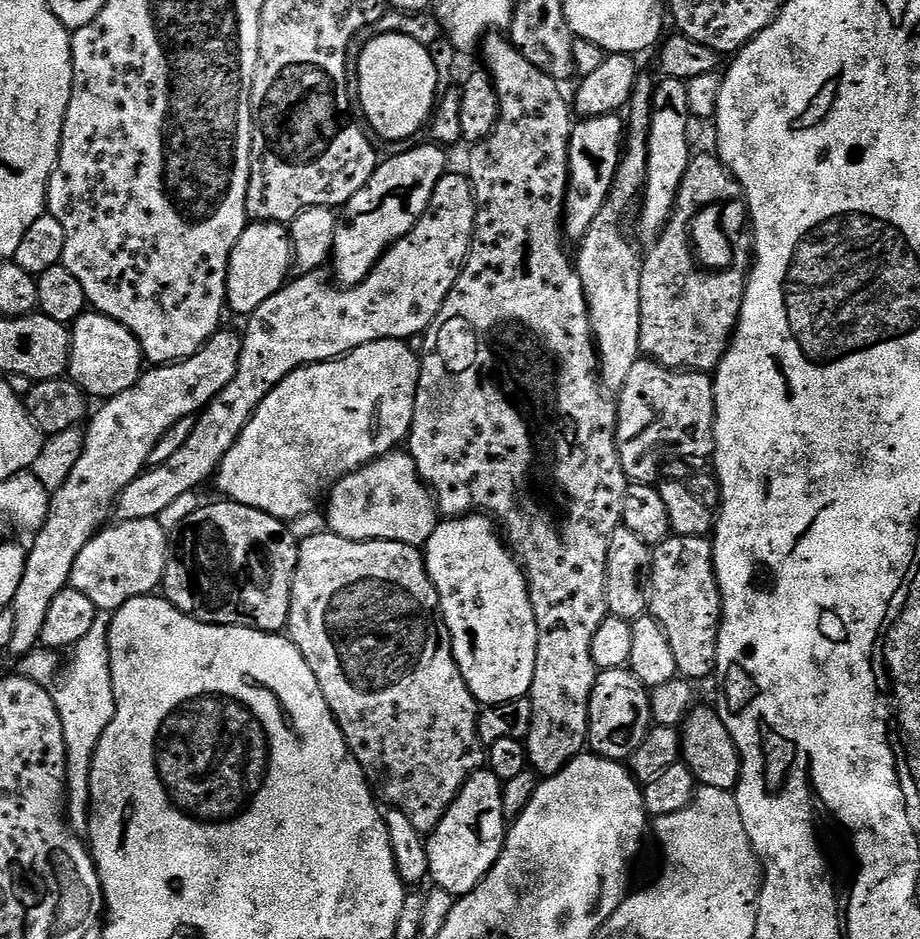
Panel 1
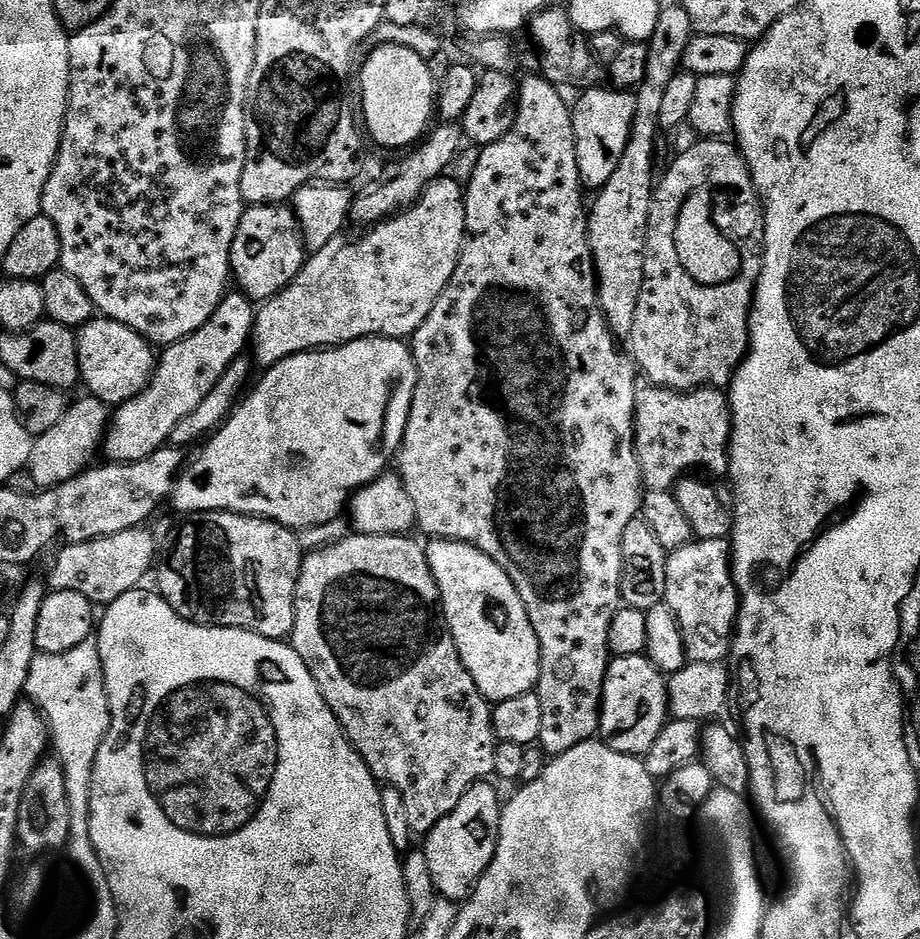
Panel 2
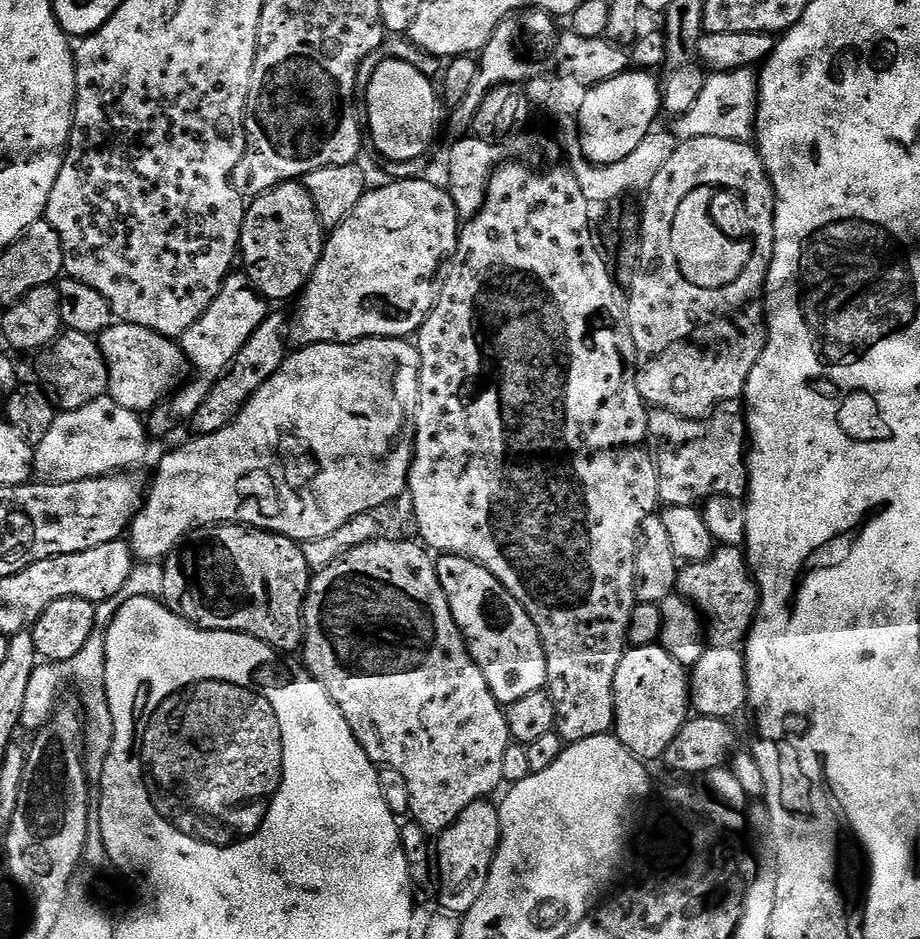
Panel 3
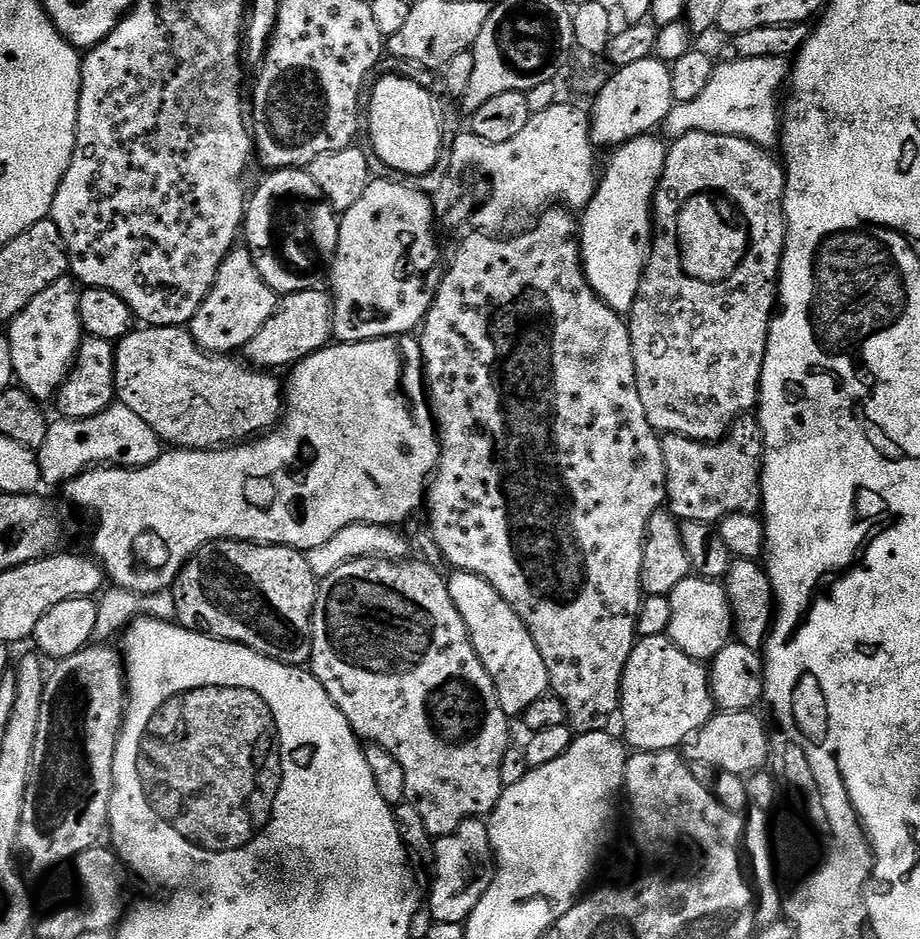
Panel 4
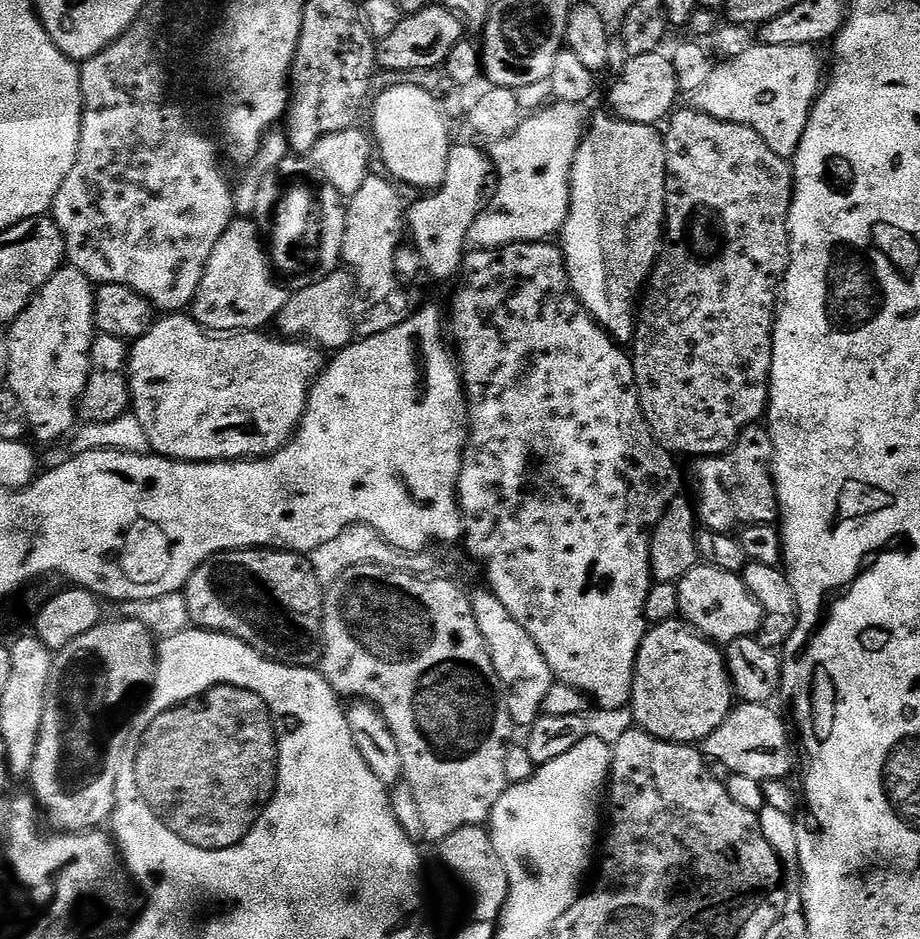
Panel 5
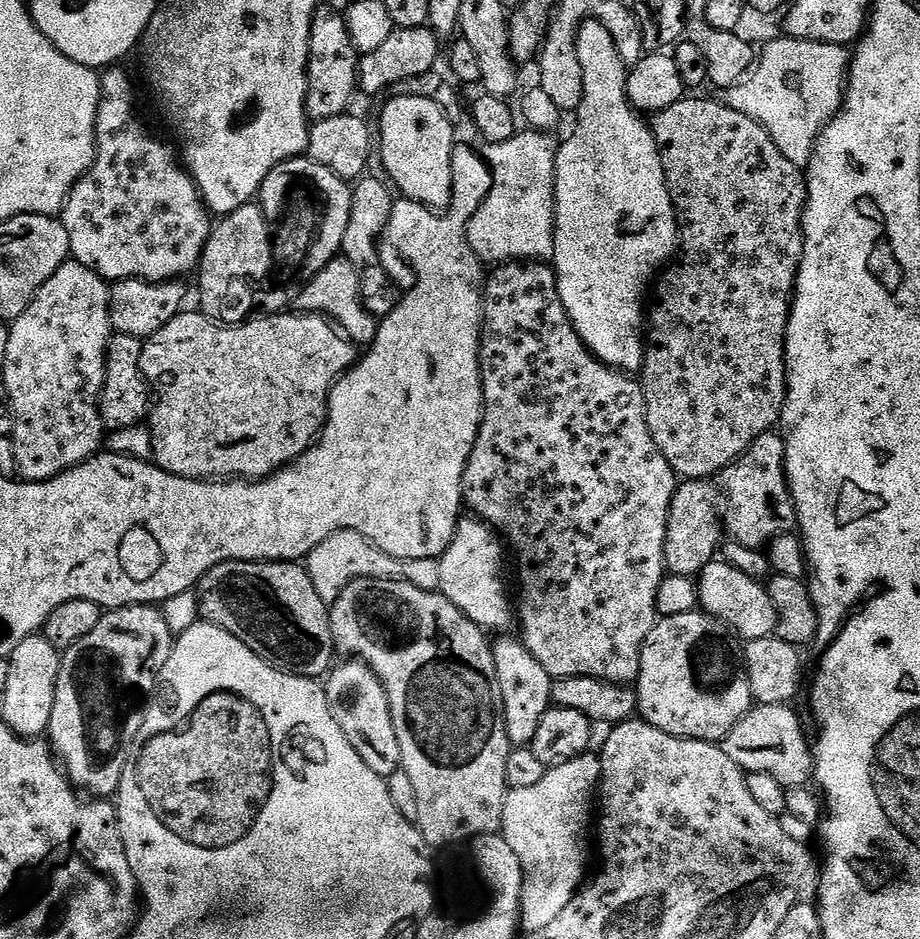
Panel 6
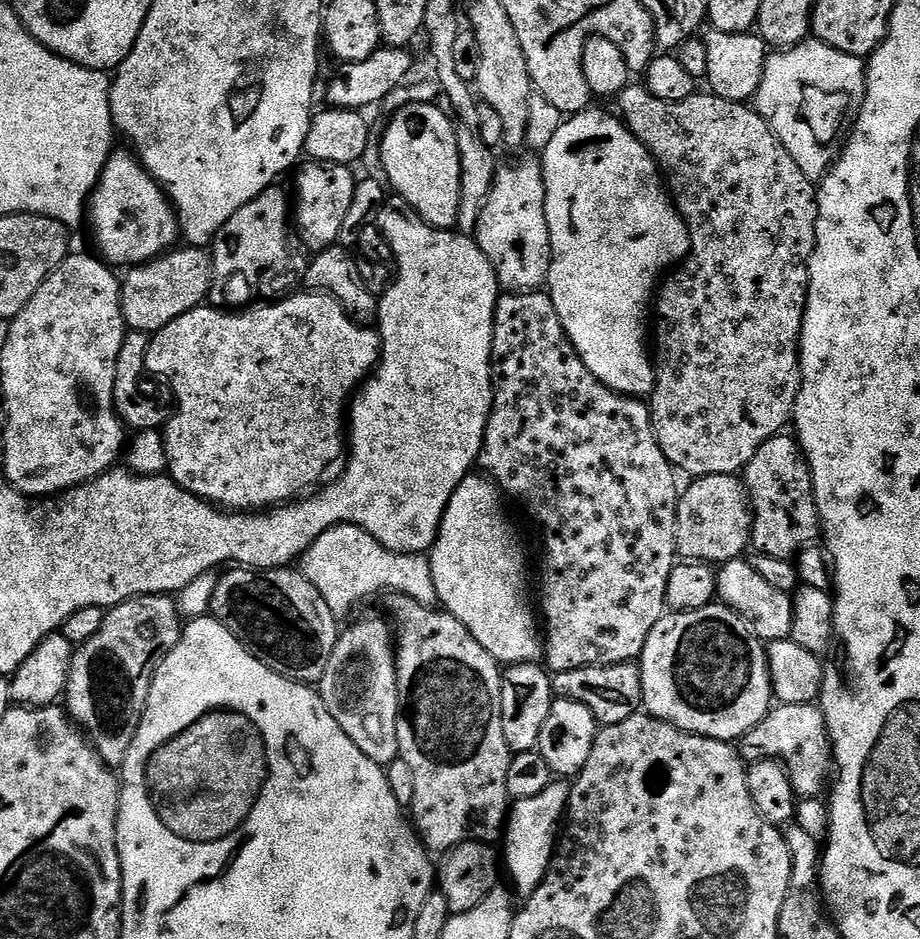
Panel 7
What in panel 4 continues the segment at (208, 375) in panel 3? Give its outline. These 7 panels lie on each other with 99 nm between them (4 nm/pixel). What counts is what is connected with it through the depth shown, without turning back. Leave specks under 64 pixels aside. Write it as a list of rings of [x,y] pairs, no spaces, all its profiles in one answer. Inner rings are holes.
[[[237,246],[228,253],[216,275],[210,294],[198,306],[190,331],[198,347],[209,354],[236,354],[262,330],[270,314],[274,314],[278,293],[270,290],[254,266],[254,260],[244,246]]]

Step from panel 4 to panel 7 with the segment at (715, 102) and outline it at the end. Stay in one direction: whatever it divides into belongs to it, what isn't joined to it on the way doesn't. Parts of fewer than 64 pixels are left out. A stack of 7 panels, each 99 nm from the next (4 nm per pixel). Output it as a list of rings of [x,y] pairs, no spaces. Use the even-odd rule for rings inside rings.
[[[809,38],[793,48],[773,51],[764,61],[764,73],[754,97],[754,107],[757,114],[770,126],[772,133],[782,142],[782,146],[786,146],[790,158],[798,162],[802,174],[810,178],[820,178],[835,164],[842,148],[842,137],[855,124],[860,114],[860,108],[864,105],[865,83],[866,64],[861,57],[834,50],[821,40]]]

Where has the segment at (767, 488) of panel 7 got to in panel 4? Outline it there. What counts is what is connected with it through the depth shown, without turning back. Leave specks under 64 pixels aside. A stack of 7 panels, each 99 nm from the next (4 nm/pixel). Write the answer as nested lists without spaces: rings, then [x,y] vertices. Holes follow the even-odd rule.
[[[745,414],[729,427],[723,437],[715,442],[691,440],[685,436],[665,435],[661,439],[664,465],[668,475],[667,511],[677,521],[689,520],[692,524],[719,525],[720,521],[735,512],[756,514],[761,511],[760,470],[764,458],[764,435],[760,429],[760,421],[755,415]]]

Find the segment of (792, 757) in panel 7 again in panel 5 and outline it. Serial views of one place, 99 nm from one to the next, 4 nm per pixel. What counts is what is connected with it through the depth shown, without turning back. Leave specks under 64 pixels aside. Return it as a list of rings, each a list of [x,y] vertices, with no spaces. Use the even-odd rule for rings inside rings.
[[[737,703],[732,712],[702,741],[702,751],[713,765],[721,764],[731,775],[746,774],[746,778],[765,780],[782,780],[791,777],[792,772],[792,740],[788,737],[788,728],[784,720],[768,708],[767,703]]]

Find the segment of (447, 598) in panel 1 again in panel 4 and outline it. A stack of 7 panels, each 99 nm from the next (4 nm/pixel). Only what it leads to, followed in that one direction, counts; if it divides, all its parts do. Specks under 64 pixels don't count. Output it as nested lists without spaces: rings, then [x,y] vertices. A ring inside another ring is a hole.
[[[459,570],[451,574],[446,580],[448,593],[466,622],[476,656],[488,671],[502,710],[510,718],[523,717],[524,711],[534,702],[545,699],[549,691],[548,671],[534,638],[519,612],[504,601],[490,581]]]

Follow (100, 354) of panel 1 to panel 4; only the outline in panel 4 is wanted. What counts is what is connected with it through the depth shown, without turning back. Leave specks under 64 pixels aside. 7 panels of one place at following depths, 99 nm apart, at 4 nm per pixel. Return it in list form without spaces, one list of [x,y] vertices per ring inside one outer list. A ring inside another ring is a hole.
[[[140,326],[123,336],[115,345],[116,349],[116,390],[119,403],[124,404],[134,414],[148,423],[153,430],[159,434],[161,441],[165,445],[175,446],[176,448],[218,448],[221,446],[231,446],[241,442],[247,442],[257,436],[265,435],[272,431],[280,423],[281,415],[284,411],[285,393],[282,391],[282,384],[275,380],[273,373],[268,370],[261,370],[241,362],[228,354],[212,354],[205,352],[194,342],[191,331],[187,327],[179,328],[153,328],[151,326]]]

